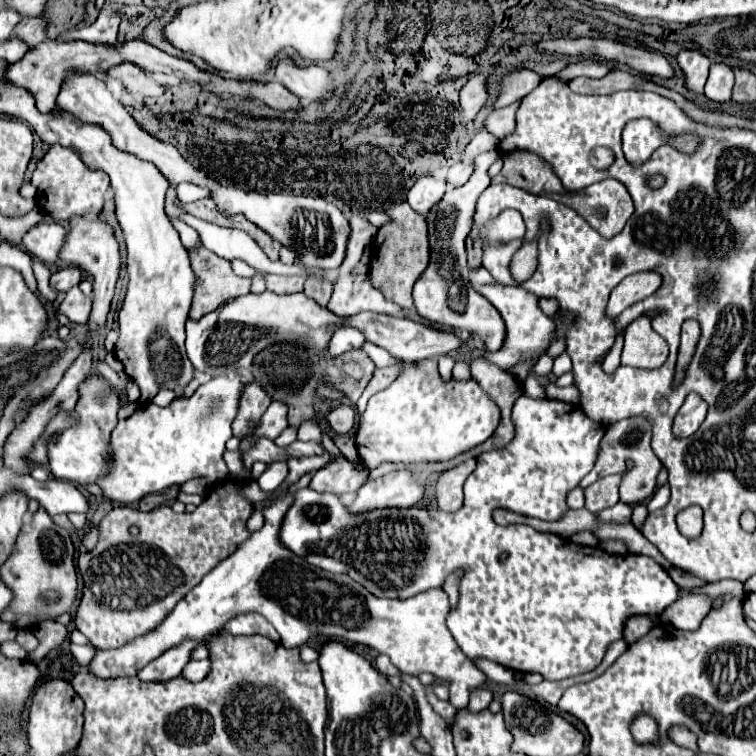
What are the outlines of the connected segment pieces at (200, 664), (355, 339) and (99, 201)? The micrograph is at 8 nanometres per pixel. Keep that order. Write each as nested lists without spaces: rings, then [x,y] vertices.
[[[204,659],[204,661],[190,661],[190,663],[184,667],[182,675],[184,675],[186,679],[190,679],[190,681],[200,681],[200,679],[204,679],[204,677],[208,675],[210,669],[212,669],[212,663],[210,663],[208,659]]]
[[[336,327],[328,349],[332,351],[332,355],[340,355],[340,353],[346,353],[350,349],[360,349],[364,341],[366,339],[360,333],[360,329],[356,329],[356,327]]]
[[[62,145],[50,147],[50,151],[44,155],[36,171],[32,173],[30,183],[38,189],[38,207],[54,221],[66,221],[72,215],[98,215],[104,205],[104,193],[110,185],[108,175],[104,175],[104,171],[92,171],[86,163],[82,163],[78,151],[72,151],[72,147]]]

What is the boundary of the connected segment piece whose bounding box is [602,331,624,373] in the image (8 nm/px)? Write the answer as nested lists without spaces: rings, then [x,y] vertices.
[[[624,331],[619,332],[615,339],[615,343],[610,349],[610,353],[606,355],[604,363],[602,363],[602,369],[606,373],[614,373],[618,367],[620,367],[620,356],[624,344]]]

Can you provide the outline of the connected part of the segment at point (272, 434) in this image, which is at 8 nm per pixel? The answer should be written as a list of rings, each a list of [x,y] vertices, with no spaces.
[[[272,403],[266,413],[262,415],[260,423],[258,423],[258,429],[254,431],[254,435],[258,437],[268,437],[268,439],[276,439],[286,427],[288,427],[288,421],[286,421],[286,405],[284,403]]]

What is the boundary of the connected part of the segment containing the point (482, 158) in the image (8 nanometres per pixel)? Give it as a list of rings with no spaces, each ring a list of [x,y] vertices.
[[[492,149],[492,151],[486,151],[476,157],[475,171],[468,179],[468,183],[446,191],[446,195],[440,199],[440,203],[436,203],[436,207],[432,207],[432,211],[426,215],[428,241],[430,241],[430,263],[428,263],[428,269],[424,271],[424,275],[420,275],[420,279],[416,281],[414,293],[412,293],[416,311],[424,319],[438,323],[438,325],[446,325],[446,327],[476,331],[484,337],[486,349],[492,353],[502,347],[504,335],[506,335],[506,325],[504,325],[504,319],[498,313],[498,309],[492,307],[492,303],[488,303],[488,299],[484,299],[470,285],[470,279],[468,279],[470,271],[466,265],[464,239],[470,231],[470,219],[474,215],[476,199],[490,185],[488,170],[498,159],[498,155],[500,155],[499,150]]]

